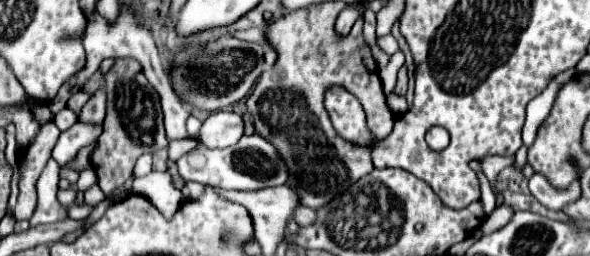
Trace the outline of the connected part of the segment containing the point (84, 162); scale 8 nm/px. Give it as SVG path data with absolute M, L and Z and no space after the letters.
M94 145L84 147L84 149L80 151L80 155L78 155L78 161L74 161L74 165L68 165L68 167L76 169L76 171L82 171L82 169L90 167L90 155L92 155L92 151L94 151Z

